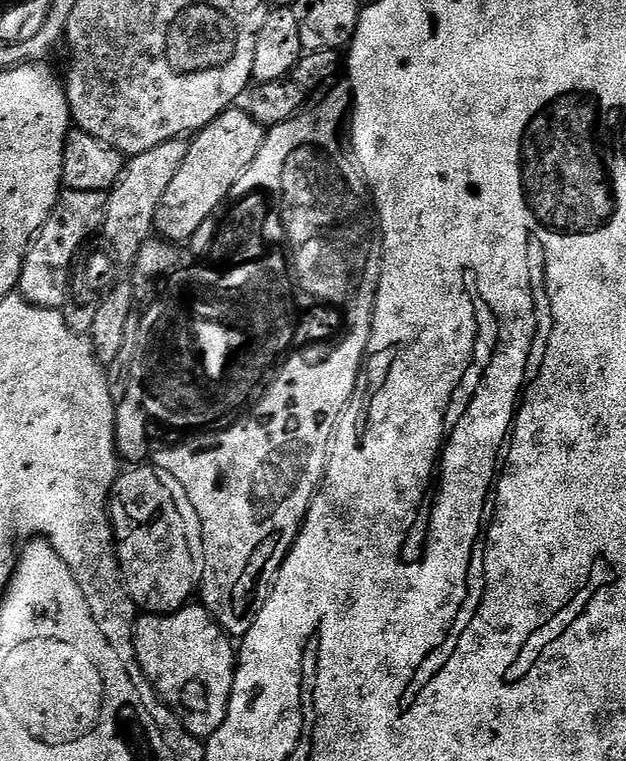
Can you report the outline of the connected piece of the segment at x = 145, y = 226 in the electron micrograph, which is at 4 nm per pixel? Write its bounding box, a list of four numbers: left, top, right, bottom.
[102,138,189,266]

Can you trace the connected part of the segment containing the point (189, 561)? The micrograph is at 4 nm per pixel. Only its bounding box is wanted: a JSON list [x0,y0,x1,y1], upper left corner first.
[110,462,207,614]

